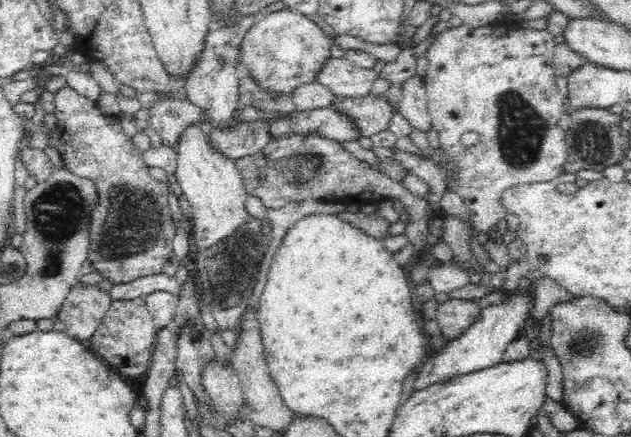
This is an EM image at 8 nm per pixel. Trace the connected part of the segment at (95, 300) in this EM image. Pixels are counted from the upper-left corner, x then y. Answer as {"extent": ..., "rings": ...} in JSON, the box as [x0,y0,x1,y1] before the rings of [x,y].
{"extent":[56,280,113,340],"rings":[[[77,280],[56,313],[58,321],[64,323],[65,333],[74,340],[89,339],[113,301],[111,294],[98,285],[87,285]]]}

